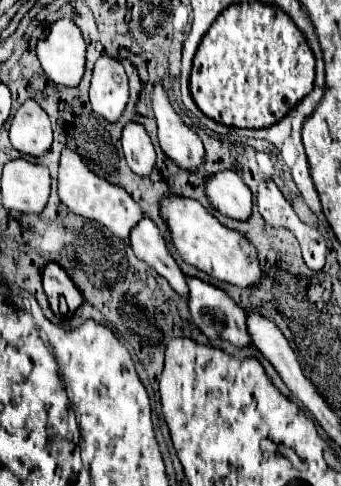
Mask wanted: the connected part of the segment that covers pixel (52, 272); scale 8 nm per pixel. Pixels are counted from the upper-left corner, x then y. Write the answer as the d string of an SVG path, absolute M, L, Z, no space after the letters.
M50 262L46 264L44 272L42 272L42 286L44 292L48 296L50 308L52 312L58 316L58 296L64 296L66 304L68 304L68 314L72 314L80 304L82 304L82 296L78 292L78 288L74 286L74 282L70 280L70 276L64 272L64 268L60 268L58 264Z

